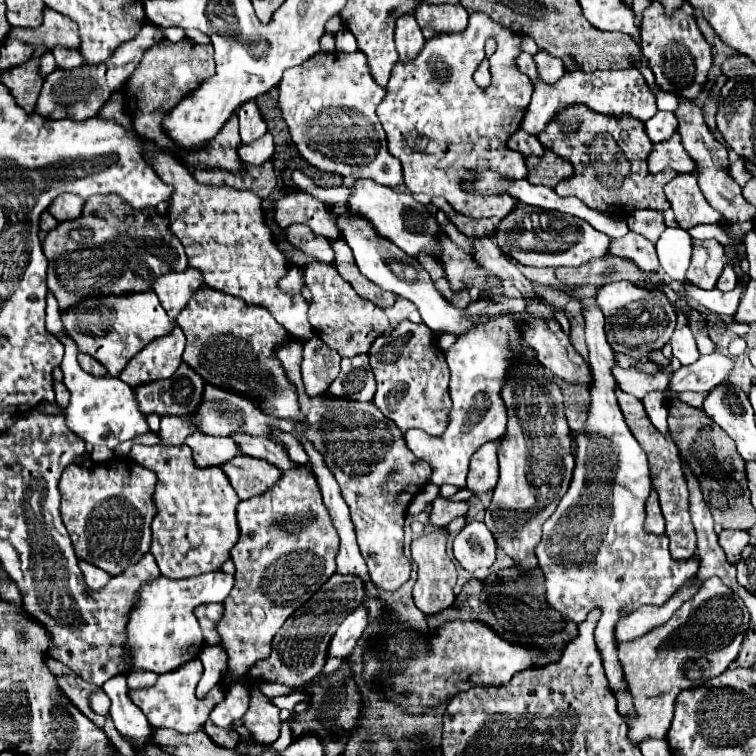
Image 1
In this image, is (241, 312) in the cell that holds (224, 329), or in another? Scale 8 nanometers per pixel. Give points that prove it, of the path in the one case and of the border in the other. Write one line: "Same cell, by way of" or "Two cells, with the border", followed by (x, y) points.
Same cell, by way of (231, 322)

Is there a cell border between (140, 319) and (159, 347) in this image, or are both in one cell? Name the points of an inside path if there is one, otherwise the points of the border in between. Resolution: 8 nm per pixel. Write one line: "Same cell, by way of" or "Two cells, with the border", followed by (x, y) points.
Two cells, with the border (117, 377), (117, 375), (122, 373), (126, 364), (144, 346), (148, 345), (148, 342), (151, 342), (154, 338), (169, 334), (176, 322)

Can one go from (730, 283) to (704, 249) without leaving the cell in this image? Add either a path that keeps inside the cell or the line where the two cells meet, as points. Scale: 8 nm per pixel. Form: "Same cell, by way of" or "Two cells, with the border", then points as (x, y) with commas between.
Two cells, with the border (716, 287), (718, 278), (720, 277), (720, 274), (722, 273), (724, 266), (726, 266), (726, 264), (730, 260)

